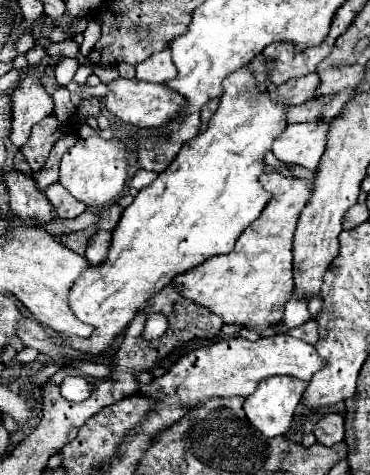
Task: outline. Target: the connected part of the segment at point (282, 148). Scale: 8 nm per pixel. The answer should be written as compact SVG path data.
M310 121L310 123L292 123L286 127L282 137L274 141L272 153L284 163L298 163L306 169L314 169L324 155L326 135L330 121Z

